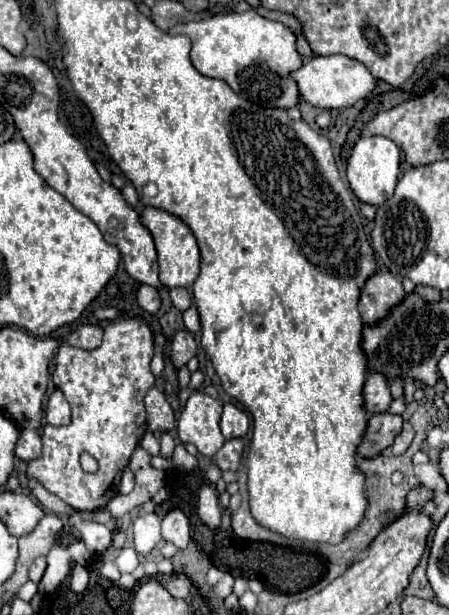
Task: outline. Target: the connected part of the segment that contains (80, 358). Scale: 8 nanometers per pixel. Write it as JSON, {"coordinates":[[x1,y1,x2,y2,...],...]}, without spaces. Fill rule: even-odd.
{"coordinates":[[118,314,104,326,104,340,96,350,80,350,62,344,56,354,54,386,62,390,70,408,72,422,68,426,46,426,42,432,42,458,28,462,28,474,34,476,48,492,62,498,68,506,80,512,92,512,104,508,116,494,120,486,122,472,146,432,146,410,144,394,154,386,154,374,150,372,150,360,154,356,154,334,148,322,138,320,136,316],[82,452,88,452,98,462,98,472,84,472,78,458]]}

